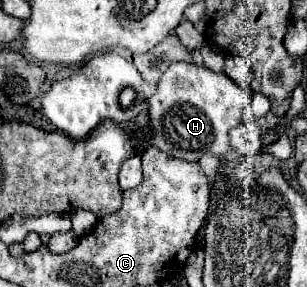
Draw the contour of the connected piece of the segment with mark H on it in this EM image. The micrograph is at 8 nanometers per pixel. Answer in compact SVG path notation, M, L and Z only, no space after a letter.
M172 63L158 83L158 91L148 99L150 119L152 119L152 137L154 145L168 153L170 157L184 161L200 161L204 153L222 155L228 151L228 131L240 123L242 115L250 111L252 90L240 87L228 75L216 73L204 65L196 63Z

